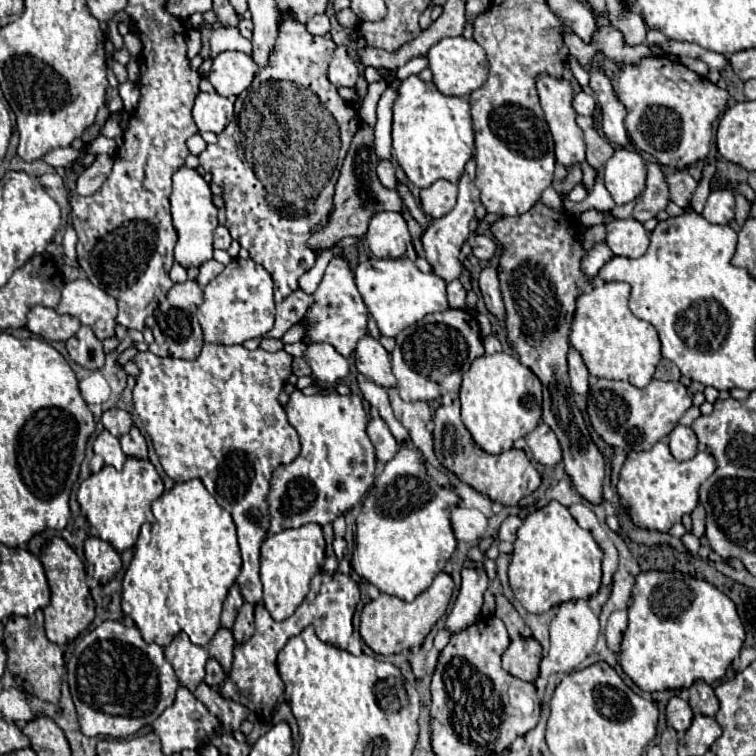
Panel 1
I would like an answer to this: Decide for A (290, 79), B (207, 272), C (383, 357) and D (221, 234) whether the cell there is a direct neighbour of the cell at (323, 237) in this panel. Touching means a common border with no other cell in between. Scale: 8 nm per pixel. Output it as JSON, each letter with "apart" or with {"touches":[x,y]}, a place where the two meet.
{"A":{"touches":[329,214]},"B":"apart","C":"apart","D":"apart"}

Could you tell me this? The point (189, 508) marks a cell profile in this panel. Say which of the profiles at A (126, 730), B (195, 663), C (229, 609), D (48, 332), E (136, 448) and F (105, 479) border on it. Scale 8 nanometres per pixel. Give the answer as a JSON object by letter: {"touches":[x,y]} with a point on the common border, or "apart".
{"A":{"touches":[145,640]},"B":{"touches":[187,637]},"C":{"touches":[223,602]},"D":"apart","E":"apart","F":{"touches":[148,522]}}

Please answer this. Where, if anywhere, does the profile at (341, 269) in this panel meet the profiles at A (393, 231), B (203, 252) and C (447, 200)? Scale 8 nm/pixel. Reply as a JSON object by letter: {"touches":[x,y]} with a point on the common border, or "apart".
{"A":"apart","B":"apart","C":"apart"}

